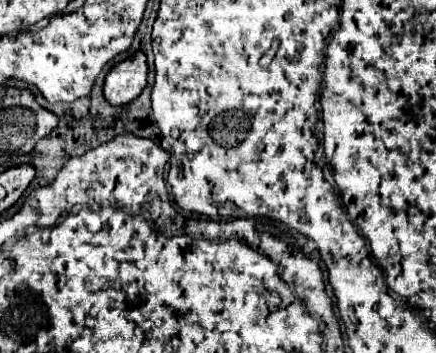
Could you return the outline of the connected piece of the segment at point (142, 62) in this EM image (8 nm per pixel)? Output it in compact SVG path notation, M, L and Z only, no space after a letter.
M136 51L132 57L116 63L104 81L104 97L112 105L126 105L146 87L146 55Z

